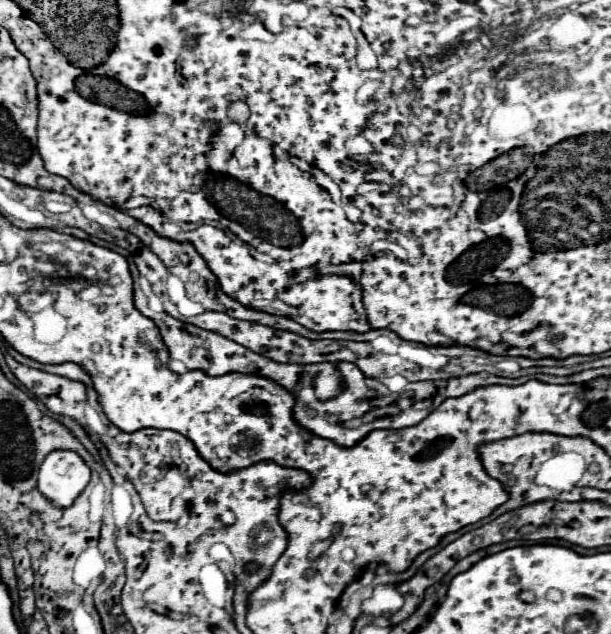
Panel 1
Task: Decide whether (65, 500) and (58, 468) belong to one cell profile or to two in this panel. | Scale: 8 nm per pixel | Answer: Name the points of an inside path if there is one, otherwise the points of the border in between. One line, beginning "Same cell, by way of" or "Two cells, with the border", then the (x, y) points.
Same cell, by way of (54, 478)

